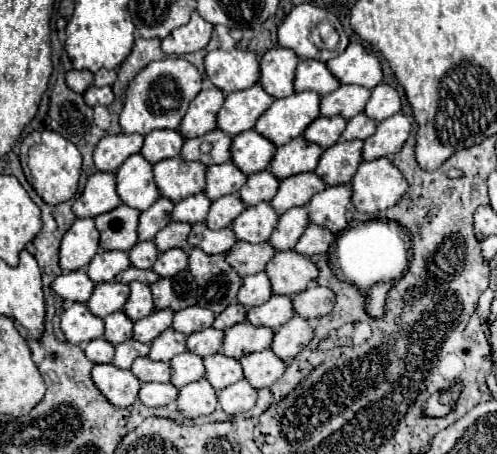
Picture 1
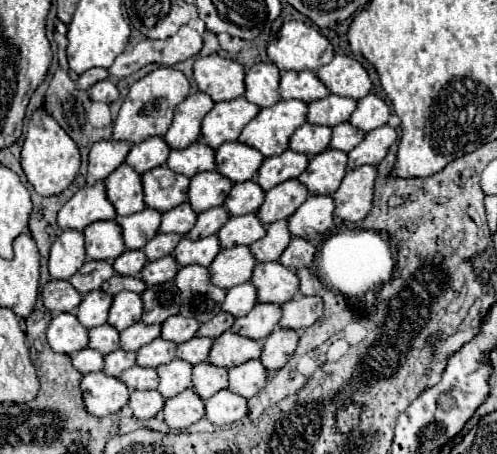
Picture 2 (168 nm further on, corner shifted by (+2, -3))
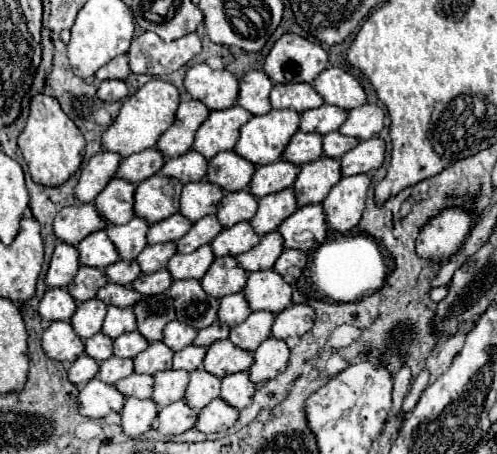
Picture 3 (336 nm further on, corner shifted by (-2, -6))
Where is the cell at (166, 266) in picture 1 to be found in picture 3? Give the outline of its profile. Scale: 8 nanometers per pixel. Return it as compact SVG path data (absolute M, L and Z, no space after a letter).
M159 270L159 272L153 272L153 274L141 274L131 284L131 288L137 290L139 294L143 294L143 296L153 296L153 294L165 292L171 286L171 282L173 282L173 278L169 276L169 272L167 270Z

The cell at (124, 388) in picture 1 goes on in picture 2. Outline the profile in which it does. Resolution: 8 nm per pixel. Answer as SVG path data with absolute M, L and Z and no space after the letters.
M103 371L87 373L81 381L81 391L87 411L95 417L113 415L129 401L127 385L117 377L105 375Z

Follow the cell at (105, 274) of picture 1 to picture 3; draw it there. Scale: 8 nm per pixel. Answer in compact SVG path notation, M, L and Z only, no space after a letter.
M79 266L77 276L73 282L67 286L67 292L77 300L77 302L87 302L95 298L97 290L107 284L107 278L103 270L99 268L89 268L89 266Z

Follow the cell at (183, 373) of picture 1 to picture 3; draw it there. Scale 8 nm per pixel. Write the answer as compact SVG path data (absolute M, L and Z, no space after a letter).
M163 370L155 376L155 388L153 388L153 402L163 408L175 400L181 400L185 396L187 384L189 384L189 372L187 370Z

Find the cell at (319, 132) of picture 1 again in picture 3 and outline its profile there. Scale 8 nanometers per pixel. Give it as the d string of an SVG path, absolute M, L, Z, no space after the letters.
M299 130L293 134L289 144L285 146L281 158L295 164L295 166L303 166L307 162L313 162L313 160L321 158L321 154L323 154L321 140L323 140L321 134L305 134Z

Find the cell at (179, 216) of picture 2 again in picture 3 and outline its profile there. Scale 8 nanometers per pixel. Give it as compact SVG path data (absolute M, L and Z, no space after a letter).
M173 214L157 224L149 226L149 234L147 234L147 242L149 244L159 244L159 242L175 242L181 240L187 230L191 228L191 222L181 216L181 214Z

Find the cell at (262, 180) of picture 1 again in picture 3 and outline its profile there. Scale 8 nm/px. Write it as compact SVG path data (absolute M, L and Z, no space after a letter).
M249 190L229 192L217 206L217 220L229 228L237 222L249 222L257 212L257 198Z

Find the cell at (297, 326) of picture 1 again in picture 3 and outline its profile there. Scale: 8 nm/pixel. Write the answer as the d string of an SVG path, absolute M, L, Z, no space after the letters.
M267 338L265 342L259 344L257 354L253 352L253 358L255 360L253 366L249 368L249 380L253 384L261 384L285 370L289 360L289 348L283 340Z

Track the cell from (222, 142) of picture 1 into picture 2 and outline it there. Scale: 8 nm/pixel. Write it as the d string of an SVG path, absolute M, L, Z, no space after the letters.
M195 141L193 145L185 149L171 149L167 167L187 177L193 177L199 171L213 171L215 169L215 149L211 149L203 141Z

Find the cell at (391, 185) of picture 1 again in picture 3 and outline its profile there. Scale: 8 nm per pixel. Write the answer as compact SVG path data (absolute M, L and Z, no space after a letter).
M357 174L341 178L331 188L321 206L325 210L325 222L333 230L345 234L359 224L361 214L365 210L365 196L369 190L369 182L371 180L367 174Z

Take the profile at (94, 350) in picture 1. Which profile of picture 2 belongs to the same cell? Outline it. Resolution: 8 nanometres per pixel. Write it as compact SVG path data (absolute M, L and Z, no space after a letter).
M91 347L77 351L71 359L73 359L73 367L79 369L83 375L87 375L91 371L101 371L103 363L105 363L105 357L99 351L93 351Z

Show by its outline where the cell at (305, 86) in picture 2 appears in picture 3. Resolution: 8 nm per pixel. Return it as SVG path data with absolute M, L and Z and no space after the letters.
M275 84L271 90L273 108L291 108L299 114L305 110L319 108L323 98L313 90L311 84Z

